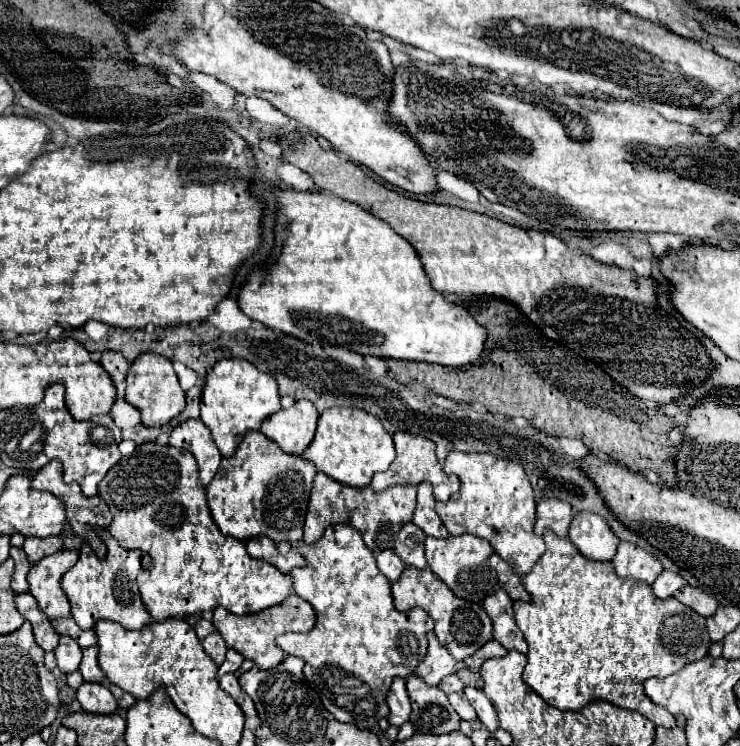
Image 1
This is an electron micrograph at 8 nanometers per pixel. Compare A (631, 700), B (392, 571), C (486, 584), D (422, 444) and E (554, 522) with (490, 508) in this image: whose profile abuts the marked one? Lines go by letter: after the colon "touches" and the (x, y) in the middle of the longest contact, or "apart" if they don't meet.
A: touches (539, 557)
B: apart
C: touches (477, 536)
D: touches (459, 483)
E: touches (534, 520)

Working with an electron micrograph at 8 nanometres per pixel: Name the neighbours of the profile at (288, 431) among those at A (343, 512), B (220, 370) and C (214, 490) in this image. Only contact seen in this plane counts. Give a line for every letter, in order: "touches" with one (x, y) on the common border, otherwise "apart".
A: apart
B: touches (268, 416)
C: touches (278, 444)

